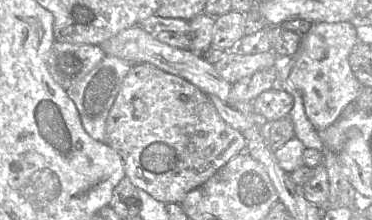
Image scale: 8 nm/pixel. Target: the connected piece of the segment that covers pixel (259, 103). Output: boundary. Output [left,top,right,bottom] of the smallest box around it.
[252,88,293,121]

